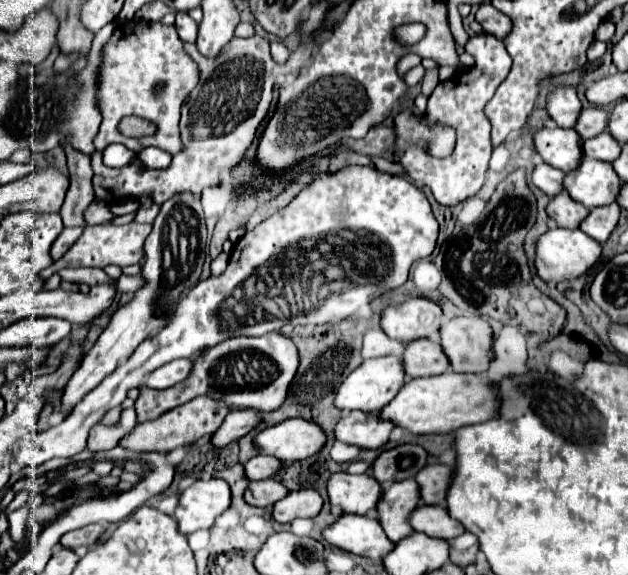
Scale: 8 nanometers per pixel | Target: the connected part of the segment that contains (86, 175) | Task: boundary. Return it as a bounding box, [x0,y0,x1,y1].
[60,139,94,227]

